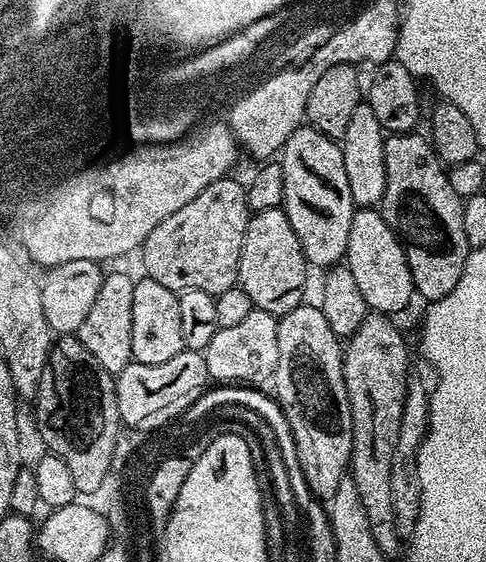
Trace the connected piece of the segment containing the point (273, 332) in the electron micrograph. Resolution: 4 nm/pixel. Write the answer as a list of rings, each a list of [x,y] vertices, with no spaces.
[[[254,308],[240,323],[217,330],[214,340],[202,351],[209,379],[217,378],[220,384],[260,384],[263,378],[271,379],[278,364],[277,321],[277,315]]]

